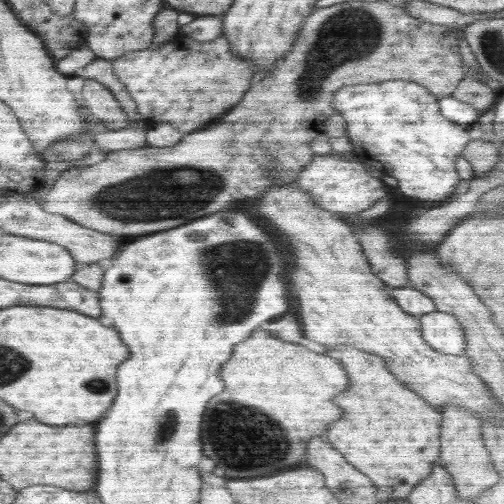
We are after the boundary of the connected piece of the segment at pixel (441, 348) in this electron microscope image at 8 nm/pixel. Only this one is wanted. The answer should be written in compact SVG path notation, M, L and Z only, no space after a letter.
M431 312L418 316L422 322L422 338L438 352L462 356L466 350L466 338L462 326L454 316L444 312Z

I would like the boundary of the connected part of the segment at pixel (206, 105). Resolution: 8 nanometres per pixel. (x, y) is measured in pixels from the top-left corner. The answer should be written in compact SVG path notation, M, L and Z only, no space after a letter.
M222 36L205 43L206 52L190 52L182 48L160 56L158 50L139 50L127 52L110 63L137 104L138 112L154 122L178 124L178 130L188 134L208 128L208 122L237 105L252 84L250 78L256 80L255 68L250 68L247 59L246 64L240 62L243 56L231 52L227 38Z

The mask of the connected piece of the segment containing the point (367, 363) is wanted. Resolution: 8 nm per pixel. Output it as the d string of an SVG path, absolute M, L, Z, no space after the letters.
M348 346L326 348L326 356L340 360L350 382L348 390L336 398L344 416L336 420L336 424L330 424L324 436L354 468L364 472L374 486L394 490L384 492L388 494L386 497L406 498L410 490L432 472L432 464L438 460L442 414L424 398L416 396L416 392L404 388L378 356L356 352L356 348Z

